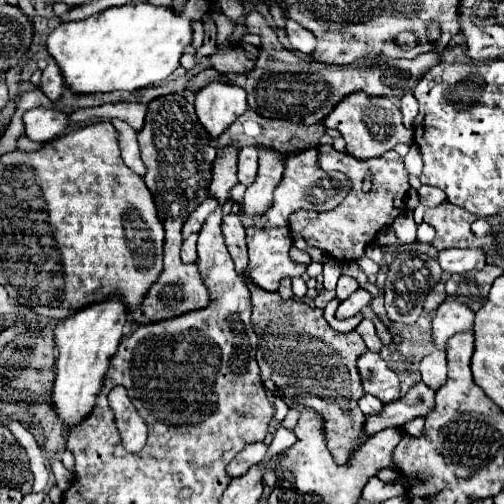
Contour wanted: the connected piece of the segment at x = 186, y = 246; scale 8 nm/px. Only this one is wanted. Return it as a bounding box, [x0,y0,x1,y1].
[182,233,198,263]

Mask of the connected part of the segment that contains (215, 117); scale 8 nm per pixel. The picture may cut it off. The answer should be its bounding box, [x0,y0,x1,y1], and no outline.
[196,81,246,139]

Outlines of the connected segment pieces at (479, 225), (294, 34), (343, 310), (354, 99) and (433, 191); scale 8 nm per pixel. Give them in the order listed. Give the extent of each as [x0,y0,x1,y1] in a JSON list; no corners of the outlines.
[[472,217,492,237],[286,19,318,55],[336,289,372,319],[322,91,414,159],[418,185,446,207]]

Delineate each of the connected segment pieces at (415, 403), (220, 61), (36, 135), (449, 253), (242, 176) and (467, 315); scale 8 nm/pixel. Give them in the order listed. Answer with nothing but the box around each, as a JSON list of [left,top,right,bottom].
[[360,381,434,441],[212,47,254,73],[24,107,70,143],[438,249,486,273],[238,147,258,185],[432,299,474,351]]

